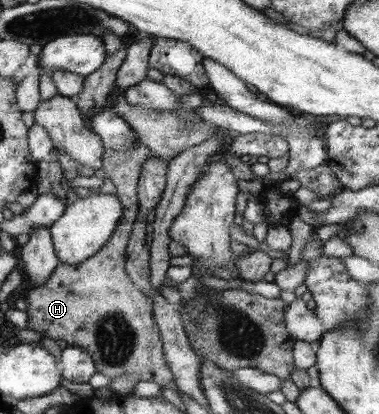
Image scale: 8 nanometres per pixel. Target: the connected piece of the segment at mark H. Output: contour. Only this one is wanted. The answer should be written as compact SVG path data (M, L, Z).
M138 140L126 150L105 150L101 168L105 171L105 177L112 179L112 183L116 186L115 194L125 208L121 223L117 224L112 239L96 255L80 264L70 265L61 262L58 267L54 268L53 275L50 276L48 282L31 289L26 300L28 303L26 314L29 318L28 329L43 332L42 338L51 338L57 343L65 341L70 346L77 346L90 352L96 364L97 373L101 373L110 380L121 376L133 376L138 382L153 381L163 390L170 383L174 387L177 386L173 381L173 371L169 369L169 363L165 357L160 329L153 317L153 302L129 276L128 257L124 256L124 253L128 253L129 237L133 232L140 208L137 192L140 191L141 171L150 158L151 152L149 146Z

